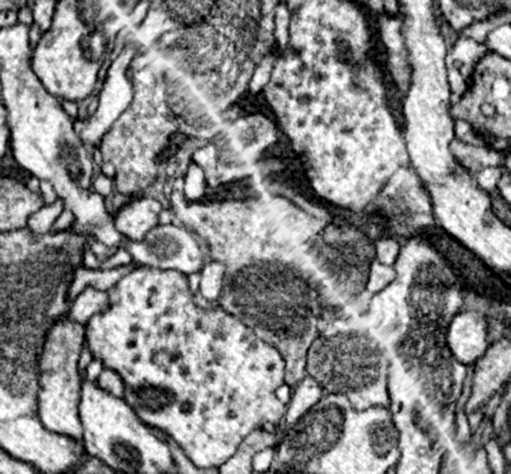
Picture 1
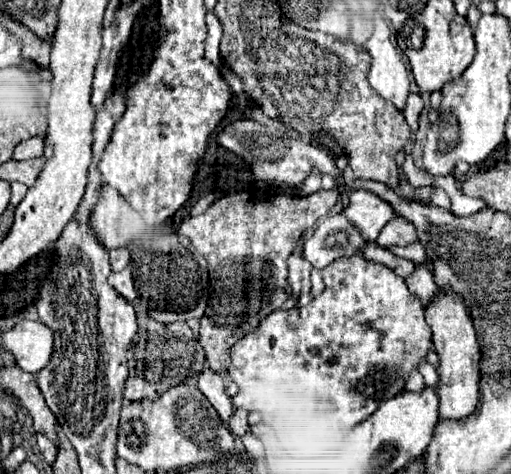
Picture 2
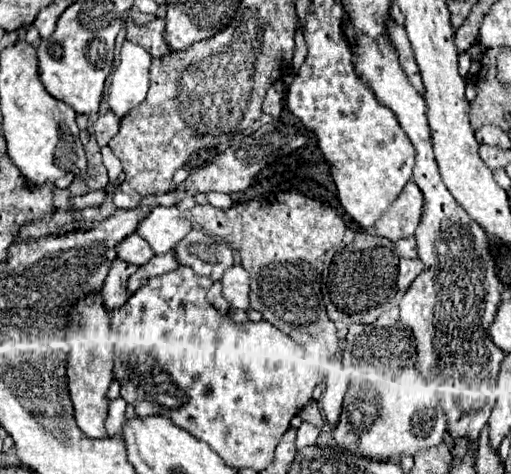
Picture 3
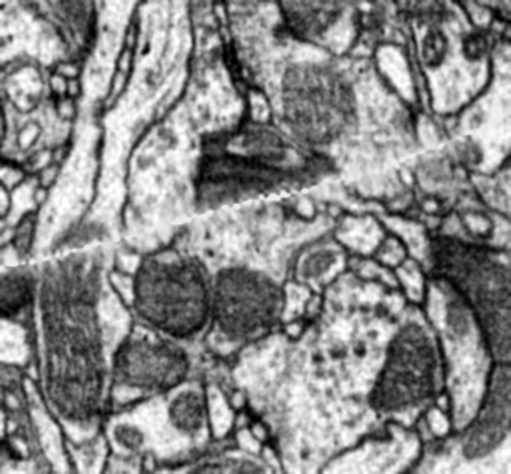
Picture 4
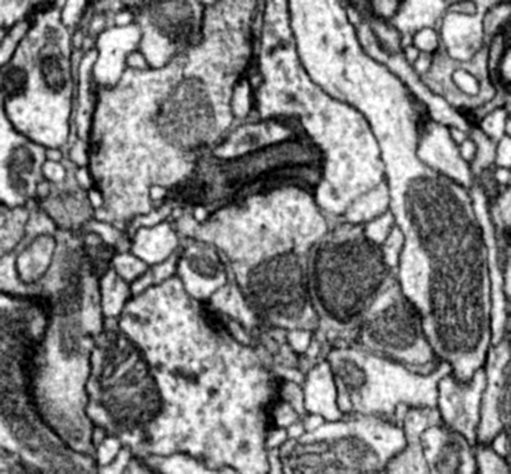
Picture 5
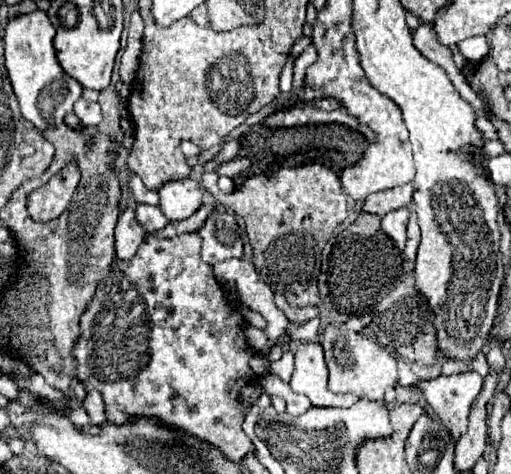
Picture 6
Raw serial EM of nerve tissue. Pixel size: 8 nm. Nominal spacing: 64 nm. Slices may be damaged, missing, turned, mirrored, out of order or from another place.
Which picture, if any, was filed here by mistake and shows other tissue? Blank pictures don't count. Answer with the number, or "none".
none

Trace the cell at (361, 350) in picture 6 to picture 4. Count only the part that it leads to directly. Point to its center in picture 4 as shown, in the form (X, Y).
(172, 426)

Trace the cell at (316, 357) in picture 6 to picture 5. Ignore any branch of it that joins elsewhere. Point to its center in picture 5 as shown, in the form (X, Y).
(319, 386)

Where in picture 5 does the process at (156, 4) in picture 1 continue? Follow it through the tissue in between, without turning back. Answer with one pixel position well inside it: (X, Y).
(172, 20)

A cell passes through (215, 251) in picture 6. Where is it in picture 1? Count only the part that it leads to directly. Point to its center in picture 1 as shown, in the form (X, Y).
(168, 247)

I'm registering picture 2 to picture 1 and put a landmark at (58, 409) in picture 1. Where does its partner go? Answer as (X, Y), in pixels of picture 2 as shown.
(458, 397)

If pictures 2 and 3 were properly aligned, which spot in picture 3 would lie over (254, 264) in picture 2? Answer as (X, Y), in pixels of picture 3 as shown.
(275, 267)

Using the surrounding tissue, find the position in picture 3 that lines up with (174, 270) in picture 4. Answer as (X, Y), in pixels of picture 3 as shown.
(358, 257)

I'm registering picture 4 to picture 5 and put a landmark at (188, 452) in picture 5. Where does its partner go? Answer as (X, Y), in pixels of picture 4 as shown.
(364, 446)

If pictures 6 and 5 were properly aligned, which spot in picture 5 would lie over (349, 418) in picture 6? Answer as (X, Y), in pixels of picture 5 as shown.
(363, 429)

